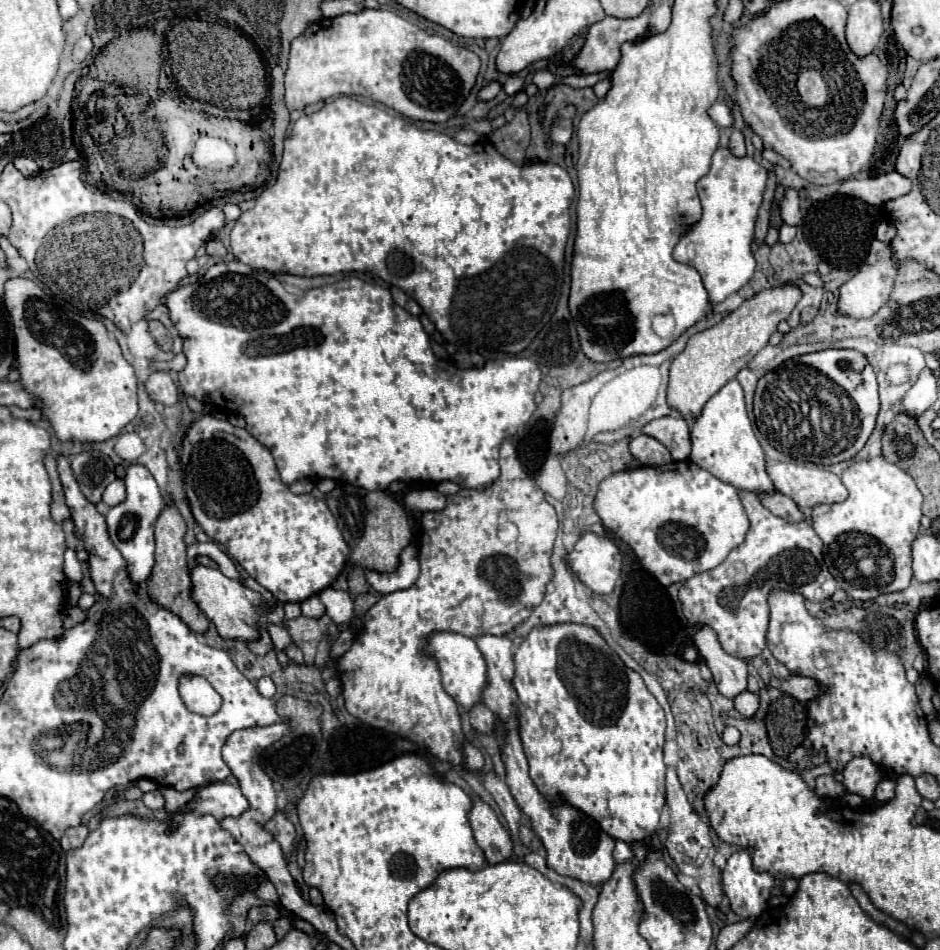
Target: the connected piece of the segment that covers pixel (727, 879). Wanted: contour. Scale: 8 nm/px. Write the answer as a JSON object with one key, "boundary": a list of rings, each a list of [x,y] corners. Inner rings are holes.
{"boundary":[[[741,849],[727,859],[727,867],[723,869],[721,877],[723,877],[721,879],[723,881],[723,893],[727,895],[733,913],[737,913],[741,919],[755,921],[767,905],[767,899],[769,899],[769,893],[773,889],[775,879],[769,873],[757,873],[751,867],[751,853],[747,849]]]}

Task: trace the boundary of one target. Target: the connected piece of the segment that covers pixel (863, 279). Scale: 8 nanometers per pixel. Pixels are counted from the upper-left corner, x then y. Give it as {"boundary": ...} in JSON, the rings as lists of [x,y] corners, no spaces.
{"boundary":[[[889,247],[881,253],[869,255],[861,271],[841,287],[839,311],[851,317],[871,317],[889,299],[897,261],[893,259]]]}

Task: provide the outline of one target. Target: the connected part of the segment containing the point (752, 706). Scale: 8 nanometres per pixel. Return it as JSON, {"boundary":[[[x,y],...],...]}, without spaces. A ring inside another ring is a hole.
{"boundary":[[[745,691],[739,697],[735,697],[735,709],[743,717],[753,717],[757,713],[757,709],[759,709],[759,697],[753,695],[753,693],[749,693],[749,691]]]}

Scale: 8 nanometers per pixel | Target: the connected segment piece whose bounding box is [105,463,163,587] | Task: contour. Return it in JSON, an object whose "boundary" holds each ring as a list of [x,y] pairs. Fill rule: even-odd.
{"boundary":[[[139,463],[127,467],[125,485],[127,485],[127,499],[123,503],[111,507],[109,513],[105,515],[105,519],[107,519],[107,531],[109,531],[113,545],[121,551],[121,555],[127,561],[129,579],[133,581],[133,585],[139,587],[151,577],[151,571],[155,565],[153,527],[155,527],[155,521],[163,509],[163,497],[161,497],[161,491],[159,491],[153,475],[149,473],[149,469]]]}

